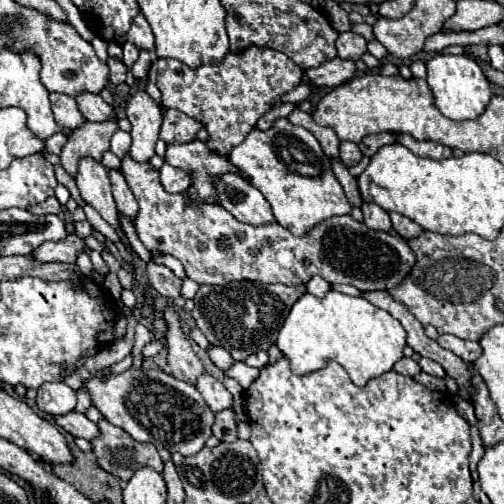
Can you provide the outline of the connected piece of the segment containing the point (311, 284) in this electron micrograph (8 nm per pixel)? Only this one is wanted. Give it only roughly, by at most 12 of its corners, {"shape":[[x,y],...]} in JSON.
{"shape":[[312,276],[306,290],[316,298],[324,298],[330,290],[324,278]]}

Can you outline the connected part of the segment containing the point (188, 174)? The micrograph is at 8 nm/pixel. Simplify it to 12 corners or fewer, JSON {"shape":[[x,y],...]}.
{"shape":[[160,168],[166,192],[186,192],[192,186],[192,170]]}

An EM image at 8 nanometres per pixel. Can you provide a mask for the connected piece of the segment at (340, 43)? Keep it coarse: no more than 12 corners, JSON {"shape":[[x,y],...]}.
{"shape":[[342,32],[336,50],[344,60],[358,60],[366,40],[354,32]]}

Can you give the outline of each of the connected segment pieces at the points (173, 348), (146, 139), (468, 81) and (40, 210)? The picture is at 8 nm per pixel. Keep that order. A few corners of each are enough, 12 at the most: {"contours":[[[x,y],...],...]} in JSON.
{"contours":[[[172,306],[168,324],[168,366],[174,378],[194,384],[204,372]],[[146,90],[126,104],[130,156],[146,162],[162,126],[162,110]],[[436,54],[426,82],[446,118],[478,118],[492,98],[476,60]],[[52,196],[28,208],[32,214],[60,214],[60,202]]]}

